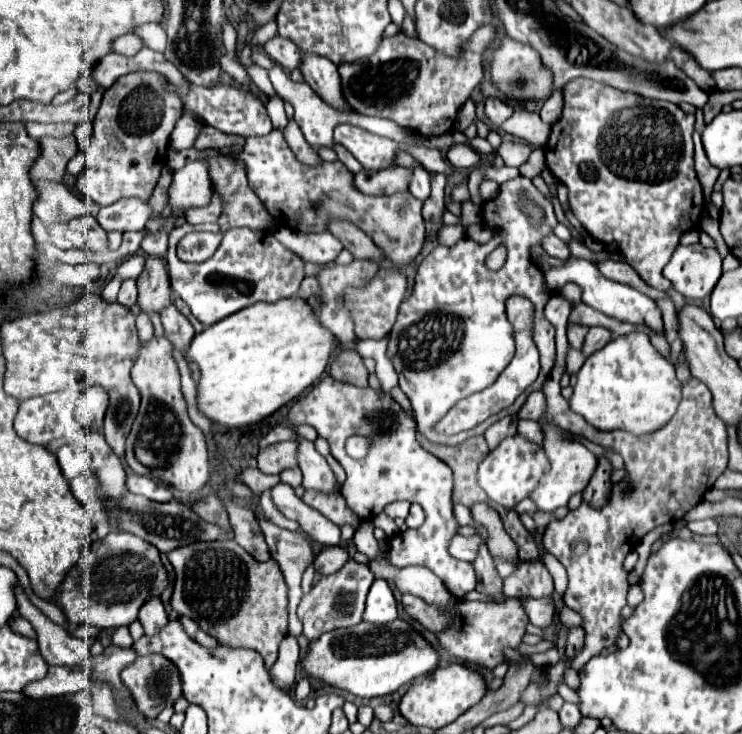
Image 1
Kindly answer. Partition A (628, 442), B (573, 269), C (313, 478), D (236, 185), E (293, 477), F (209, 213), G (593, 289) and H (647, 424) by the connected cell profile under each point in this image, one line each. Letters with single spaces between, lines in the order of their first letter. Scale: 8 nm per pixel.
A
B G
C
D
E
F
H

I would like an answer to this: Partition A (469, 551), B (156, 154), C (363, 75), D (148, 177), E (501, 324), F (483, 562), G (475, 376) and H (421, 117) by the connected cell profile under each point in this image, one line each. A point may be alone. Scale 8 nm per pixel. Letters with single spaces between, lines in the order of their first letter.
A
B D
C H
E G
F

